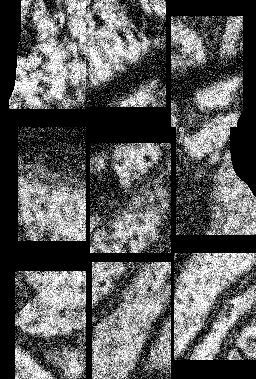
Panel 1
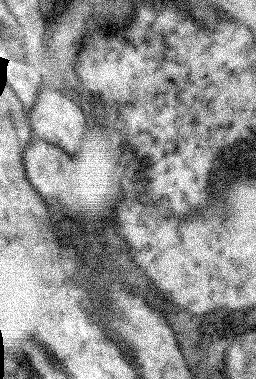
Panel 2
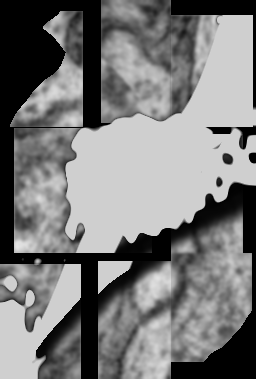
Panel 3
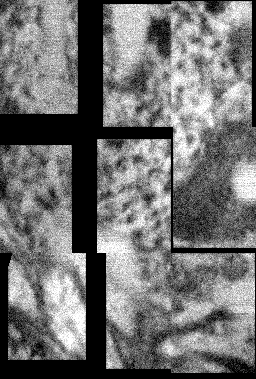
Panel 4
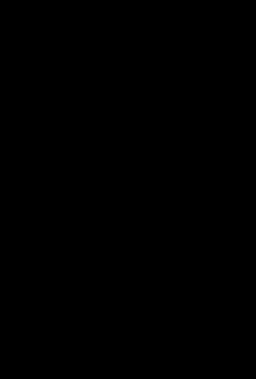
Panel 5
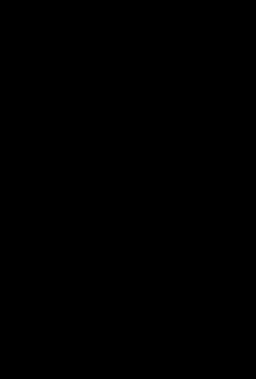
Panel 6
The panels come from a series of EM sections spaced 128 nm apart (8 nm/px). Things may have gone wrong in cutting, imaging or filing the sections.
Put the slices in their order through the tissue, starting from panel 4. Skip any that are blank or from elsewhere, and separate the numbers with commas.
4, 1, 2, 3

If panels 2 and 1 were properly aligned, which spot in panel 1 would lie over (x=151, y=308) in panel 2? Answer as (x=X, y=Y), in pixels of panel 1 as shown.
(x=107, y=301)

